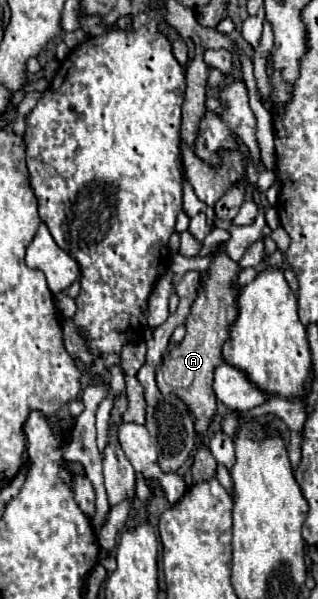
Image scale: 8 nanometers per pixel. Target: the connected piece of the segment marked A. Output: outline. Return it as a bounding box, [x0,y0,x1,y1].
[157,252,241,436]

